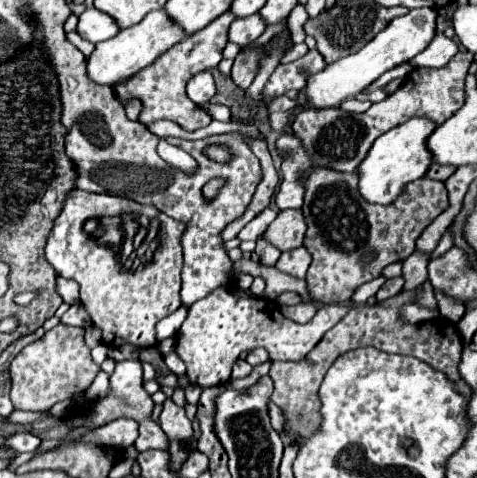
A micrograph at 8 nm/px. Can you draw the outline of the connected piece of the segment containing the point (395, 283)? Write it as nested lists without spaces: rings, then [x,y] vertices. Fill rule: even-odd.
[[[402,277],[388,279],[388,281],[380,287],[380,291],[376,293],[376,299],[378,299],[378,301],[384,301],[384,299],[388,299],[388,297],[394,297],[394,295],[398,295],[398,293],[402,291],[402,287],[404,287],[404,279],[402,279]]]

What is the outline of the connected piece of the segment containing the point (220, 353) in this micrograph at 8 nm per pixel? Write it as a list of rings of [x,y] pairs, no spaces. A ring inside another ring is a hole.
[[[222,285],[190,307],[186,321],[178,331],[176,353],[186,363],[186,375],[190,383],[200,387],[224,385],[230,379],[232,365],[240,357],[240,353],[250,353],[258,347],[264,347],[272,361],[298,361],[316,347],[322,335],[332,329],[346,315],[346,311],[348,305],[322,305],[312,321],[308,321],[306,325],[298,325],[286,319],[280,313],[280,307],[272,305],[270,301],[254,297],[244,299],[236,295],[232,285]],[[208,343],[216,343],[212,351],[210,347],[206,347]]]

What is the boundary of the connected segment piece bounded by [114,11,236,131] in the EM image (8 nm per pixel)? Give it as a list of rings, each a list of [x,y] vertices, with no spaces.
[[[226,11],[224,15],[220,15],[218,19],[214,19],[212,23],[208,23],[202,31],[186,37],[182,43],[178,43],[176,47],[172,47],[170,51],[166,51],[164,55],[160,55],[152,65],[148,65],[146,69],[138,71],[128,83],[124,85],[116,85],[114,91],[118,95],[118,99],[122,103],[126,103],[126,99],[136,97],[142,101],[144,111],[140,115],[140,121],[144,125],[156,121],[156,119],[170,119],[174,123],[178,123],[182,129],[194,131],[200,127],[206,127],[212,119],[210,115],[206,115],[202,109],[198,109],[196,103],[192,103],[186,95],[186,83],[192,75],[208,69],[208,67],[216,67],[222,59],[222,51],[228,43],[228,27],[236,17]]]

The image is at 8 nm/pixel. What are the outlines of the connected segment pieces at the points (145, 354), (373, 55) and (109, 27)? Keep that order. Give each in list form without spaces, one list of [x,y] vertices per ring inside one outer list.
[[[148,347],[148,349],[144,349],[144,351],[142,351],[142,355],[140,355],[140,361],[148,361],[148,363],[152,363],[152,365],[156,367],[156,371],[158,371],[158,373],[162,373],[162,375],[170,373],[170,371],[168,371],[168,367],[164,365],[162,355],[156,351],[156,347]]]
[[[412,9],[404,17],[392,19],[368,45],[364,45],[358,53],[352,53],[348,57],[338,59],[336,63],[326,65],[324,71],[312,75],[306,85],[308,93],[308,103],[322,109],[322,107],[332,107],[340,105],[344,99],[350,99],[358,95],[366,85],[370,85],[374,79],[378,79],[384,71],[408,63],[414,59],[418,53],[422,53],[430,41],[434,39],[436,31],[436,11],[434,9]]]
[[[92,7],[80,15],[80,23],[78,23],[76,31],[80,33],[82,39],[86,39],[90,43],[100,43],[100,41],[114,37],[120,31],[120,27],[110,15]]]

